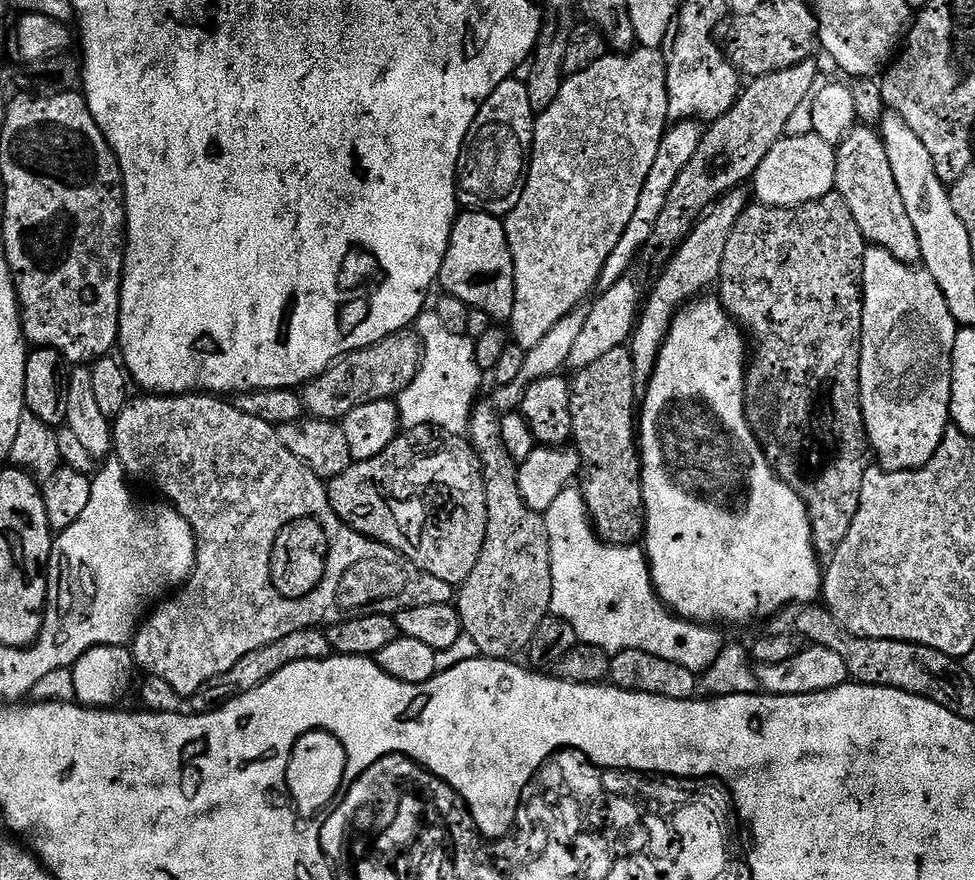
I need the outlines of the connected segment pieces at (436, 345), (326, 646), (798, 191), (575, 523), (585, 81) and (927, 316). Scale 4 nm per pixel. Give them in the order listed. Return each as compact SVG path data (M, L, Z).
M434 314L421 315L414 325L422 345L420 369L398 397L400 422L405 429L433 424L448 432L464 434L480 392L480 364L476 361L473 337L450 334Z
M307 628L298 630L294 634L286 634L286 638L278 638L278 642L270 642L270 646L262 646L262 650L254 650L254 654L246 654L246 658L240 659L235 666L230 666L230 670L226 670L226 674L222 674L218 678L210 678L210 682L206 682L202 686L202 690L198 690L190 697L191 711L193 713L207 712L221 704L226 704L235 696L241 696L262 686L267 680L274 678L274 674L278 674L278 670L282 670L294 662L327 660L331 655L333 655L332 644L328 641L327 631L319 628Z
M815 134L785 136L776 143L774 150L770 150L770 154L766 154L766 158L762 158L762 166L758 166L754 177L755 184L755 199L767 208L796 208L800 204L821 200L822 197L831 195L836 187L836 148Z
M579 487L562 490L542 515L550 534L550 612L567 625L579 643L598 646L609 654L642 650L654 654L654 658L666 658L674 666L686 666L686 670L697 674L714 666L726 643L726 637L716 629L719 627L677 616L652 585L652 569L643 547L610 544L596 535L588 517L586 498Z
M643 46L637 47L635 50L629 50L623 54L609 54L604 56L598 62L594 62L594 66L590 66L581 72L571 73L563 81L558 96L551 103L550 108L546 109L544 113L537 115L534 120L534 127L532 129L532 155L530 163L526 169L526 179L524 182L524 193L518 202L518 206L514 206L514 210L509 212L504 220L504 229L508 235L508 245L512 251L512 261L514 262L514 274L516 275L516 293L514 294L514 310L512 311L512 318L510 327L512 327L511 339L519 348L530 349L538 346L538 342L542 342L542 338L546 338L546 334L550 334L550 330L554 330L554 326L558 326L558 322L562 322L562 318L566 318L566 314L570 314L576 308L581 307L589 299L588 291L593 287L594 289L599 285L600 275L606 266L606 260L610 258L610 252L618 246L618 240L622 238L622 234L626 230L626 226L630 226L630 218L634 218L634 210L638 210L638 198L642 198L642 186L646 186L646 178L650 174L650 166L654 166L654 158L658 158L658 146L662 142L666 129L670 124L670 117L668 114L668 61L665 53L660 48L646 48Z
M865 247L864 250L864 282L862 285L862 299L864 309L862 310L862 330L860 331L860 405L864 415L864 429L868 435L867 442L881 465L890 472L906 472L917 468L925 468L934 458L938 446L942 442L944 433L950 427L950 413L952 411L952 356L954 342L959 332L954 314L950 314L950 306L946 306L946 298L942 290L938 290L938 282L923 267L911 268L903 264L892 252L884 248Z

